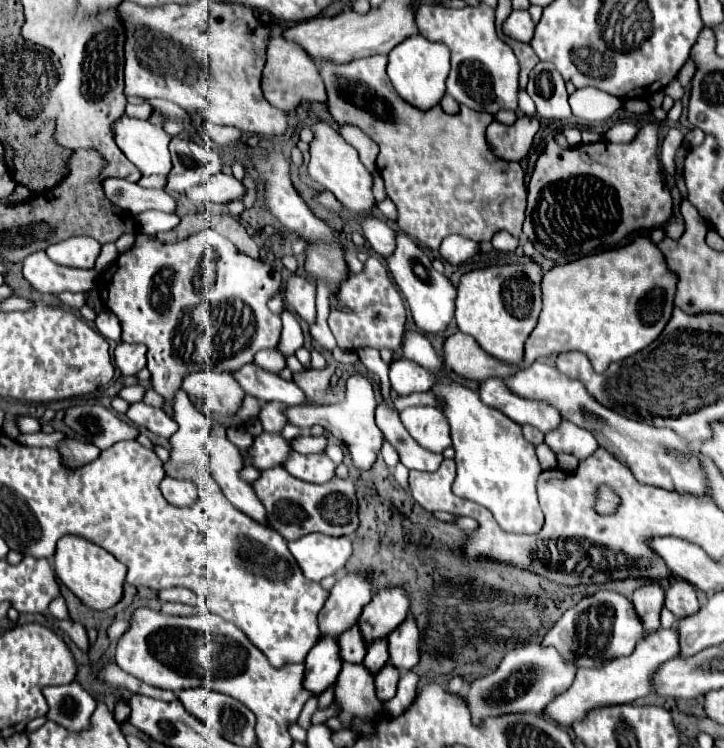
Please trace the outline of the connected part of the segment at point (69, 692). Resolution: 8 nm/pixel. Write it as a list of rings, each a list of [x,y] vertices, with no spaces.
[[[72,682],[66,686],[48,686],[42,692],[48,702],[46,718],[50,722],[62,724],[62,728],[70,732],[90,730],[96,700],[80,684]]]

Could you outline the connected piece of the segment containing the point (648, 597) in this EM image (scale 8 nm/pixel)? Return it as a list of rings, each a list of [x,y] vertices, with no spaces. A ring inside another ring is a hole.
[[[658,584],[642,586],[640,590],[634,592],[632,604],[642,620],[644,636],[648,636],[650,632],[656,632],[660,628],[660,610],[664,606],[664,590]]]

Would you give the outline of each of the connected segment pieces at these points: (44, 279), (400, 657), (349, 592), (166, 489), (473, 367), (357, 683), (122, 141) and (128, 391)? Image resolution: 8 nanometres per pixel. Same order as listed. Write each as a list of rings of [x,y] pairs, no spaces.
[[[34,252],[24,260],[22,274],[28,284],[40,294],[60,294],[60,292],[88,292],[96,288],[96,270],[78,270],[54,264],[46,252]]]
[[[412,616],[388,636],[388,652],[388,662],[396,668],[412,668],[418,662],[418,628]]]
[[[344,572],[330,590],[330,596],[318,614],[320,636],[338,638],[346,628],[358,622],[362,608],[372,600],[370,584],[366,576]]]
[[[166,476],[160,484],[160,492],[174,506],[192,506],[198,500],[198,486],[190,480]]]
[[[456,332],[450,338],[446,338],[444,348],[442,348],[442,358],[444,358],[444,366],[466,378],[466,380],[486,380],[490,376],[500,376],[506,378],[510,374],[514,374],[512,366],[506,366],[498,360],[494,360],[492,356],[488,356],[468,334]]]
[[[342,664],[334,686],[334,702],[338,704],[338,720],[352,728],[354,718],[376,720],[382,716],[382,702],[376,698],[374,676],[362,664]]]
[[[122,116],[122,120],[114,122],[114,142],[118,142],[124,156],[146,176],[166,176],[172,168],[168,152],[170,136],[148,120]]]
[[[139,384],[134,386],[125,387],[120,390],[118,397],[126,400],[129,403],[140,402],[144,397],[146,389]]]

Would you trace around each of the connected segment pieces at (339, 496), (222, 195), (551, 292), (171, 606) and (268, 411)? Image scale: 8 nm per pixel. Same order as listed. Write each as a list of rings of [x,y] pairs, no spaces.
[[[284,466],[262,470],[260,478],[252,482],[256,496],[266,508],[268,526],[276,530],[284,540],[298,540],[310,532],[322,532],[328,536],[348,536],[358,528],[358,504],[352,480],[334,478],[326,484],[310,484],[298,480],[286,472]]]
[[[216,174],[214,178],[208,180],[208,184],[196,188],[196,196],[192,196],[192,194],[186,194],[186,196],[196,198],[196,202],[202,202],[202,204],[208,204],[208,202],[226,204],[230,200],[242,198],[244,196],[244,186],[234,176]]]
[[[650,240],[604,250],[562,266],[554,266],[542,276],[542,312],[538,326],[526,340],[526,366],[538,356],[576,350],[588,356],[596,372],[604,372],[608,364],[634,356],[636,352],[652,344],[664,330],[672,312],[674,286],[676,276],[668,272],[662,252]]]
[[[164,602],[164,604],[162,604],[162,612],[164,612],[164,614],[174,614],[174,616],[190,616],[190,614],[196,612],[196,610],[190,608],[190,606],[186,606],[186,604]]]
[[[264,404],[262,406],[262,412],[260,412],[260,420],[262,420],[262,426],[266,432],[272,432],[276,436],[282,434],[282,428],[286,424],[286,418],[282,416],[282,404]]]

